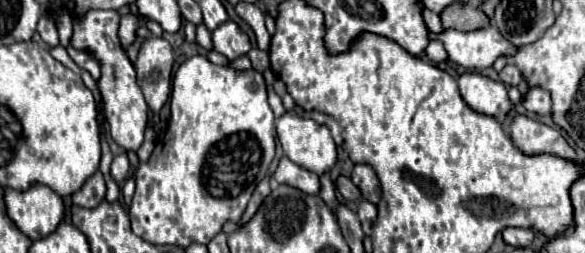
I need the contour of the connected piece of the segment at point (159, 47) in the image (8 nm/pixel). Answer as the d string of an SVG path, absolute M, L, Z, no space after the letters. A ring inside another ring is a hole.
M153 36L143 42L135 60L135 70L137 84L153 112L159 112L169 98L173 62L173 48L165 38Z

